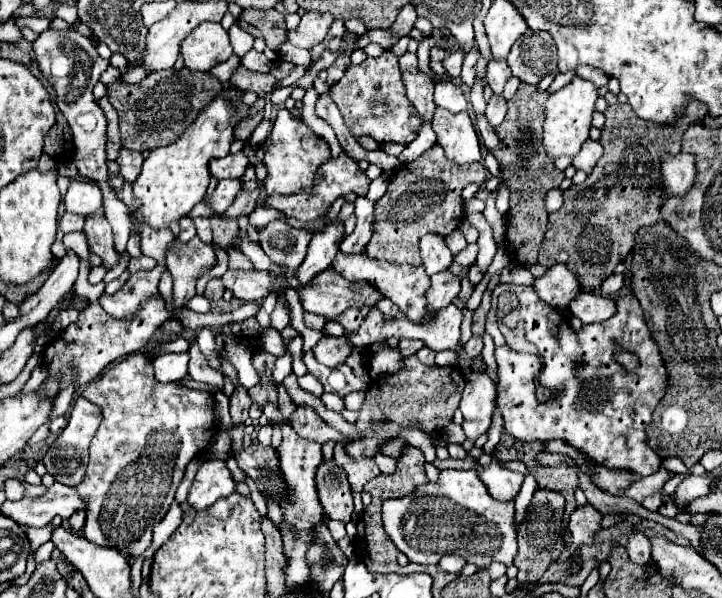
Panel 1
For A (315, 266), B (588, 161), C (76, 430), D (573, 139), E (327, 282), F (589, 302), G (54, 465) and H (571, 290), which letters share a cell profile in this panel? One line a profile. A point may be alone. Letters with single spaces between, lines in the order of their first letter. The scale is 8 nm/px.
A
B
C G
D
E
F
H

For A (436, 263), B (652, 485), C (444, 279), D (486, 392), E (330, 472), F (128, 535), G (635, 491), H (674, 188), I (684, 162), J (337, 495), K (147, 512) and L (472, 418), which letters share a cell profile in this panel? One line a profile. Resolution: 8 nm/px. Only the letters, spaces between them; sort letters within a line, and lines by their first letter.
A
B G
C
D L
E J
F K
H I

